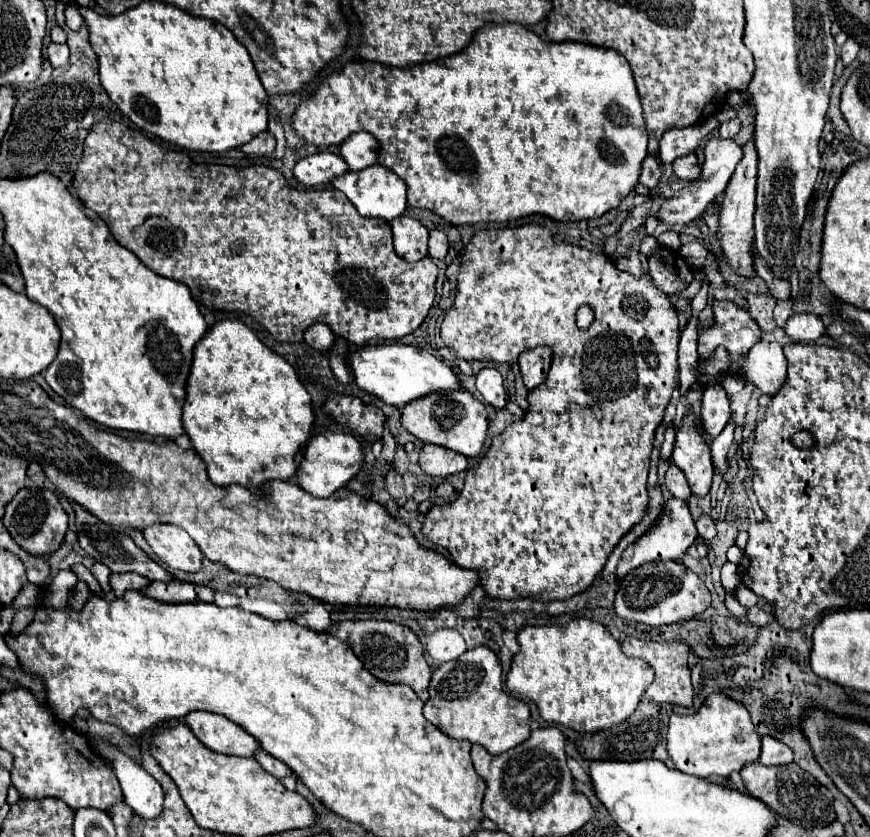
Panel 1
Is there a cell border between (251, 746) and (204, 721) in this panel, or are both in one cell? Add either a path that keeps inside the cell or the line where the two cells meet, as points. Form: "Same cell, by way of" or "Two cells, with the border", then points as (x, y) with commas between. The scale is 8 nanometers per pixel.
Same cell, by way of (229, 730)

